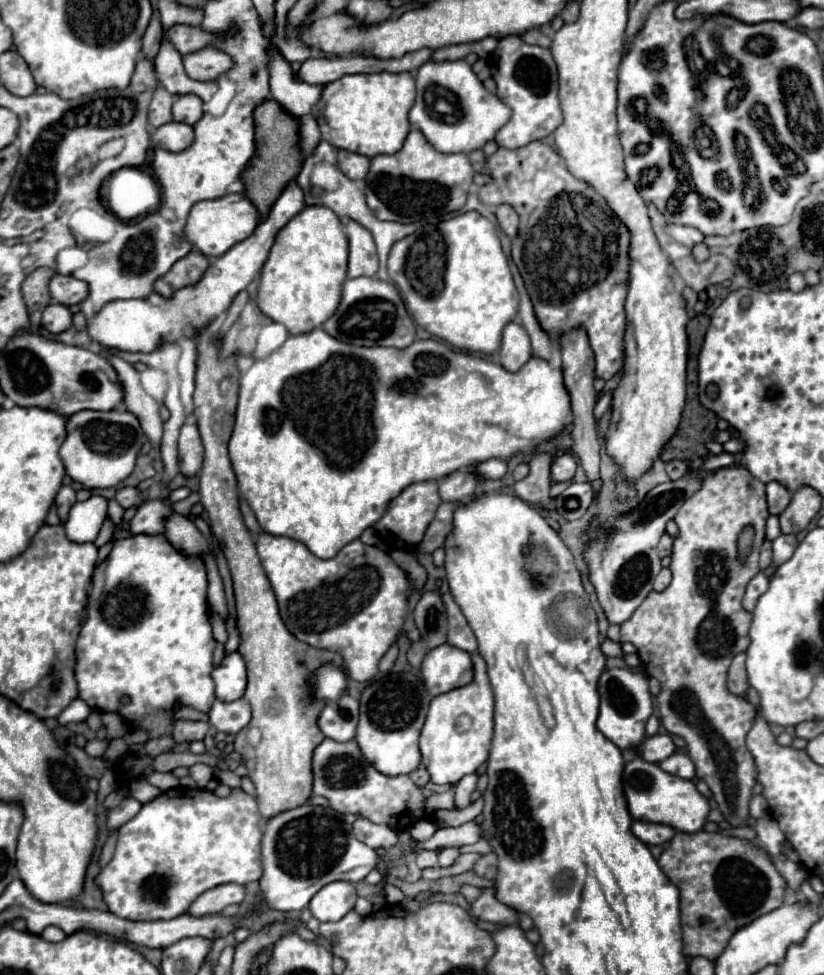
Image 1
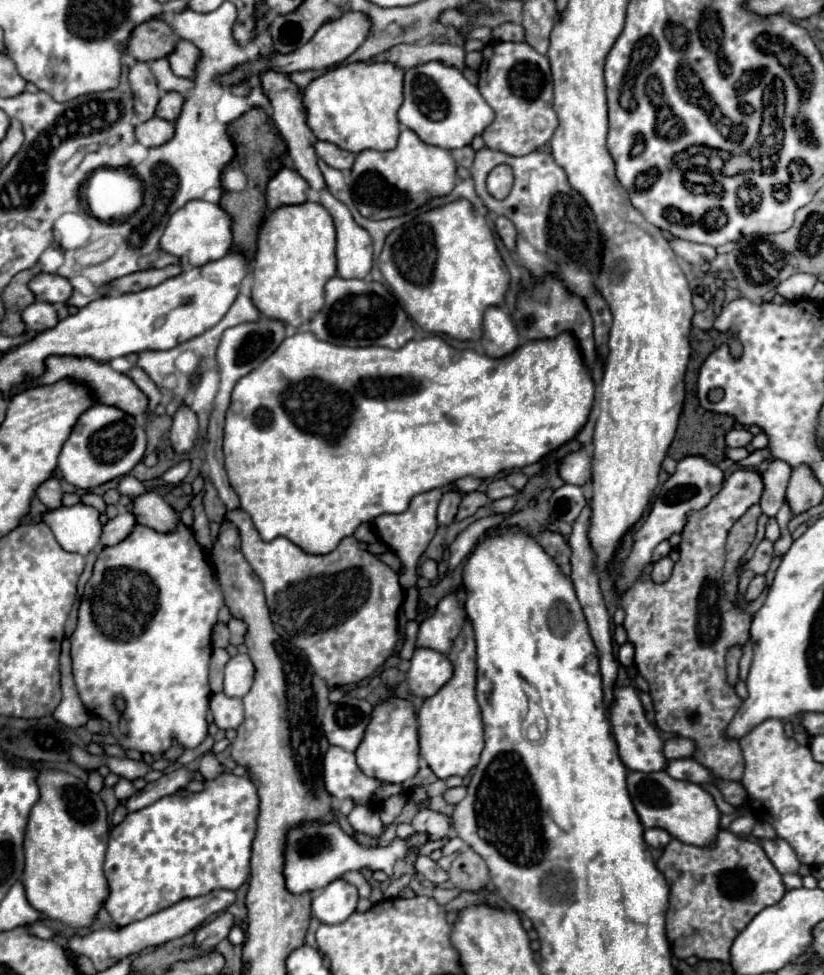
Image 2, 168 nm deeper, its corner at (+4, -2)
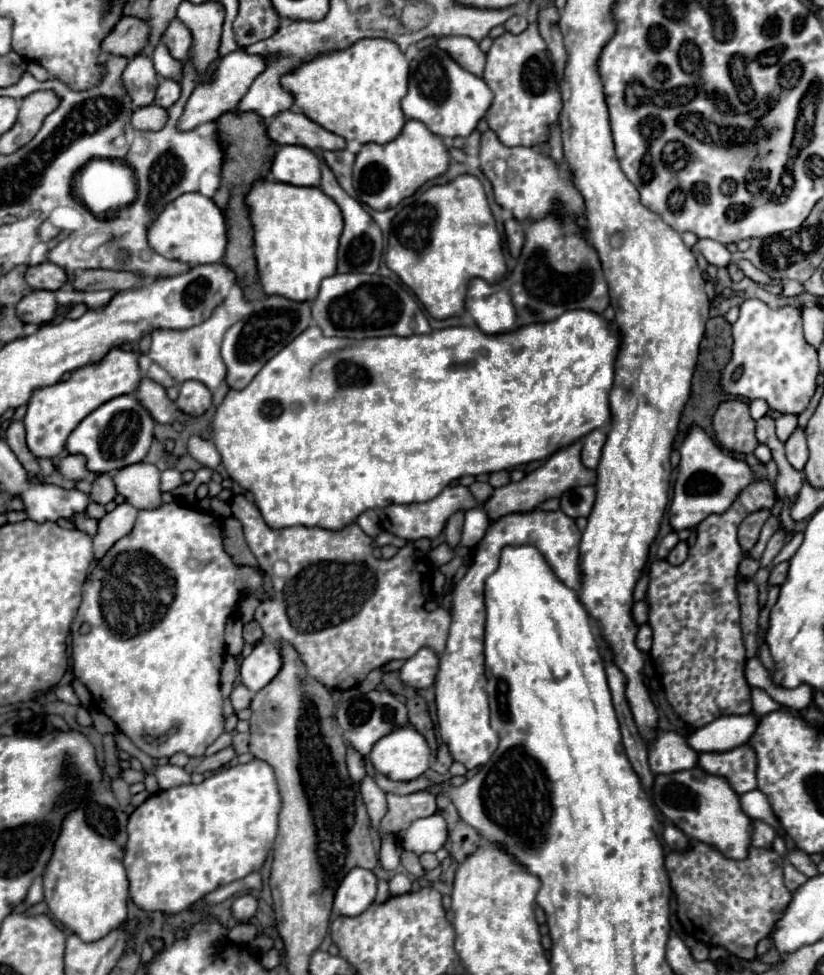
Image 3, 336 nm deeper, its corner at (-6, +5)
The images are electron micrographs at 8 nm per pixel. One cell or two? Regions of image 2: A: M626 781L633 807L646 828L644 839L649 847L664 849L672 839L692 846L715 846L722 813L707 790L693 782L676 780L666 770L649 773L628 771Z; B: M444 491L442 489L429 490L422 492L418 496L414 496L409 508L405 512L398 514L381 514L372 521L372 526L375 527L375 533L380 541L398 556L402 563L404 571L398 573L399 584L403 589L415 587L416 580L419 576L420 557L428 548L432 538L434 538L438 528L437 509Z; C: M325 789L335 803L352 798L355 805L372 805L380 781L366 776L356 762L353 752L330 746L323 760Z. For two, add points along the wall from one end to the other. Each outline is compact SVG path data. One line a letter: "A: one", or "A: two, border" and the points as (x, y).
A: two, border (646, 829), (648, 827), (661, 827), (672, 838)
B: one
C: one

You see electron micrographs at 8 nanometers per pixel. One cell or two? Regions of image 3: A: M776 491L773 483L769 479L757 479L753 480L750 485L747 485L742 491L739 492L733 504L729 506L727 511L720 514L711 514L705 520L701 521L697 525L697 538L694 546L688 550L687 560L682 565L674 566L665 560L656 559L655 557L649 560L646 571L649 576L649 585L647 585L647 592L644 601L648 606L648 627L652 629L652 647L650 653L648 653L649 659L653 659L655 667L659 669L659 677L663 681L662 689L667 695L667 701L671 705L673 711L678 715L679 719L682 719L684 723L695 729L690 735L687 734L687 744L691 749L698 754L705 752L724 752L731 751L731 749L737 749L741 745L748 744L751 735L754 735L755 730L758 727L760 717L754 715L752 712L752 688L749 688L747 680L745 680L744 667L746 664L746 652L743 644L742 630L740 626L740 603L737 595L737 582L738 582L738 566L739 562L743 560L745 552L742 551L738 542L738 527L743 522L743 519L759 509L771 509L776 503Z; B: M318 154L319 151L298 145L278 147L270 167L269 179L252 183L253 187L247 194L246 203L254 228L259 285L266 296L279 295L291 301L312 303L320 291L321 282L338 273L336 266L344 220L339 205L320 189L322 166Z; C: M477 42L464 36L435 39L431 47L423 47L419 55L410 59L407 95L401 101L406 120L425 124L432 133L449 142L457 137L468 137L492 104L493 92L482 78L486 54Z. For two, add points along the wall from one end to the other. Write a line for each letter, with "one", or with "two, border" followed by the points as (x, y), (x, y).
A: two, border (751, 712), (718, 716), (695, 730)
B: two, border (269, 179), (297, 186), (319, 187)
C: two, border (434, 41), (437, 46), (467, 71), (481, 77)

